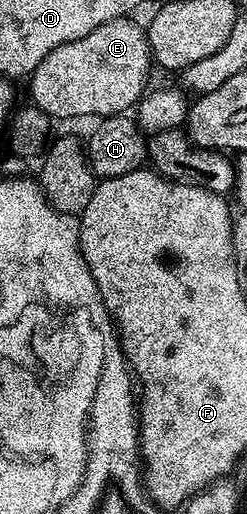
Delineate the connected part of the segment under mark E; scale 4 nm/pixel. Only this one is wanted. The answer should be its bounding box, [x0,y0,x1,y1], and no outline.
[30,18,153,122]

